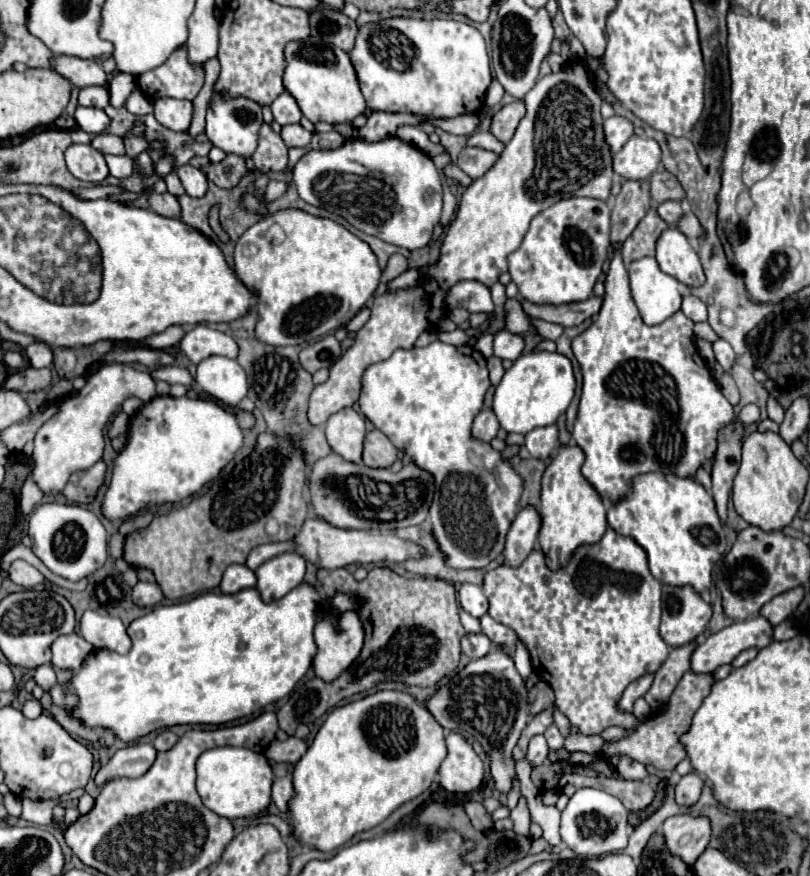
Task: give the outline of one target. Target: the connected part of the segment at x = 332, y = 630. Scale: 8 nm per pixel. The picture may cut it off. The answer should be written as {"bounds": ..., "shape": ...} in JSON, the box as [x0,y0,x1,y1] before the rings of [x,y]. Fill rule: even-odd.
{"bounds":[312,612,364,682],"shape":[[[346,612],[338,620],[338,628],[332,618],[324,618],[316,626],[314,638],[318,652],[314,656],[312,668],[318,678],[332,682],[360,656],[364,644],[364,628],[356,612]]]}

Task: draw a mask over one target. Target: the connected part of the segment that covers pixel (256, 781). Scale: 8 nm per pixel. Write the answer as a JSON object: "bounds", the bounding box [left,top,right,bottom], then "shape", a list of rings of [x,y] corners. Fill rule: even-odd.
{"bounds":[196,748,274,818],"shape":[[[212,748],[204,752],[196,762],[196,790],[206,808],[224,818],[256,818],[270,806],[270,790],[274,782],[272,766],[264,754],[248,748]]]}

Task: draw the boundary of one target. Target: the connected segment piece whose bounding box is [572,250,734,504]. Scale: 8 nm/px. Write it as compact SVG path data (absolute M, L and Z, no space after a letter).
M620 250L614 252L610 270L606 272L606 294L592 326L572 340L572 350L582 366L582 396L572 440L582 448L586 460L582 464L584 478L594 486L602 500L622 502L632 492L632 478L648 472L696 478L698 468L710 462L718 450L718 434L734 420L734 408L720 392L706 360L696 352L694 322L676 312L656 326L642 322L638 308L630 296L628 272L622 264Z

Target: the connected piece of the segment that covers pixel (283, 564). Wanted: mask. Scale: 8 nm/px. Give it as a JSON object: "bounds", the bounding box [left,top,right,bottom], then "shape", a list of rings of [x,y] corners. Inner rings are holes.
{"bounds":[256,552,306,602],"shape":[[[284,552],[270,558],[256,570],[256,588],[264,602],[272,602],[296,588],[304,580],[304,574],[306,560],[298,552]]]}

